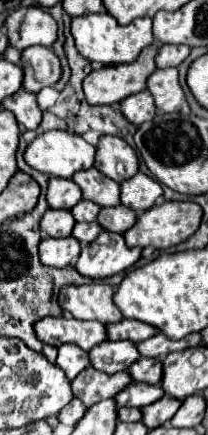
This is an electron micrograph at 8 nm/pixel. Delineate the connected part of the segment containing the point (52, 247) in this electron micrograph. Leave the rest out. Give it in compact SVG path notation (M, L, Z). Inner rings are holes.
M69 236L69 238L45 238L39 244L39 258L45 266L53 266L53 268L65 268L65 266L73 266L79 258L81 246L79 242Z

